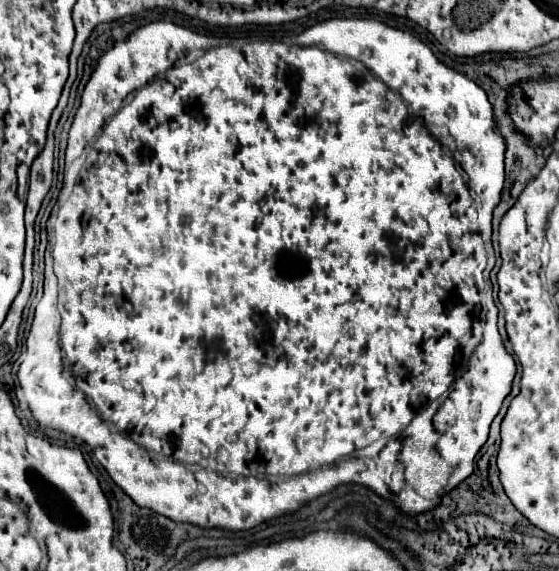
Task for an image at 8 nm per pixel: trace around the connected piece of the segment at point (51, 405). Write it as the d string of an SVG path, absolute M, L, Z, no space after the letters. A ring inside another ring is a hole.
M342 18L342 19L328 19L328 21L322 21L322 23L318 23L318 25L314 25L314 27L310 27L310 28L308 28L308 29L307 29L307 30L305 30L305 31L304 31L304 32L302 32L302 33L301 33L301 34L299 34L299 35L295 35L295 36L291 36L291 37L287 37L287 38L283 38L283 39L278 39L278 40L275 40L275 39L255 39L255 40L251 40L251 39L243 39L243 38L240 38L240 39L236 39L236 38L228 38L228 37L217 37L217 36L214 36L214 35L210 35L210 34L203 34L203 33L198 33L198 32L196 32L196 31L190 31L190 29L184 29L184 27L178 27L178 25L174 25L174 23L168 23L168 21L156 21L156 23L150 23L150 25L144 25L144 27L140 27L140 29L138 29L138 31L134 31L134 33L132 33L132 35L130 35L130 37L128 37L128 39L126 39L126 41L120 41L120 43L116 43L116 45L114 45L114 47L112 47L112 49L110 49L110 51L108 51L108 53L104 53L104 55L102 55L102 57L100 57L100 61L98 61L98 65L96 65L96 69L94 69L94 73L92 73L92 77L90 77L90 81L88 81L88 83L86 83L86 87L84 87L84 93L82 93L82 99L80 99L80 107L78 107L78 111L76 111L76 117L74 117L74 123L72 123L72 127L70 127L70 133L68 133L68 145L67 145L67 148L66 148L66 153L65 153L65 174L64 174L64 182L63 182L63 187L62 187L62 189L61 189L61 192L60 192L60 194L59 194L59 196L58 196L58 198L57 198L57 202L56 202L56 204L55 204L55 206L54 206L54 207L53 207L53 209L52 209L52 212L51 212L51 215L50 215L50 218L49 218L49 219L48 219L48 221L47 221L47 235L48 235L48 245L47 245L47 249L46 249L46 251L45 251L45 271L44 271L44 291L43 291L43 295L42 295L42 299L40 299L40 303L38 303L38 307L36 307L36 313L34 313L34 323L32 323L32 329L30 329L30 335L28 335L28 341L26 341L26 345L28 345L28 351L26 351L26 359L24 359L24 363L22 363L22 365L20 365L20 371L18 371L18 379L20 379L20 385L22 385L22 389L24 389L24 397L26 397L26 401L28 401L28 405L30 405L30 409L32 409L32 415L34 415L34 417L36 417L36 421L38 421L38 423L42 423L42 425L46 425L46 427L52 427L52 429L58 429L58 431L64 431L64 433L68 433L68 435L74 435L74 437L78 437L78 439L82 439L82 441L84 441L84 443L88 443L88 445L90 445L90 447L92 447L92 449L94 449L94 457L96 457L96 459L98 459L98 461L100 461L100 463L102 463L102 467L104 467L104 469L106 469L106 471L108 471L108 475L110 475L110 477L112 477L112 481L114 481L114 483L116 483L116 485L118 485L118 487L120 487L120 489L122 489L122 491L124 491L124 493L126 493L126 495L128 495L128 497L130 497L130 499L132 499L132 501L134 501L134 503L136 503L136 505L138 505L138 507L146 507L146 509L150 509L150 511L154 511L154 513L158 513L158 515L164 515L164 517L168 517L168 519L172 519L172 521L176 521L176 523L192 523L192 525L198 525L198 527L202 527L202 529L214 529L214 527L216 527L216 529L226 529L226 531L248 531L248 529L252 529L252 527L256 527L256 525L260 525L260 523L266 523L266 521L270 521L270 519L276 519L276 517L280 517L280 515L282 515L282 513L284 513L284 515L286 515L286 513L296 513L296 511L298 511L298 509L300 509L300 507L304 507L304 505L306 505L306 503L310 503L310 501L312 501L312 499L318 499L318 497L320 497L320 495L326 495L326 493L330 493L330 491L332 491L332 489L336 489L336 487L338 487L338 485L348 485L348 483L358 483L358 485L364 485L364 487L368 487L368 489L372 489L372 491L374 491L374 493L376 493L376 495L380 495L380 497L384 497L384 499L388 499L388 501L392 501L392 503L394 503L394 505L396 505L396 509L398 509L398 511L400 511L400 513L404 513L404 515L408 515L408 517L416 517L416 515L420 515L420 513L426 513L426 511L432 511L432 507L436 507L436 503L434 503L434 501L440 501L440 495L444 495L444 493L446 493L446 490L447 490L447 489L448 489L448 491L451 491L451 490L453 490L453 489L454 489L454 488L456 488L456 487L457 487L457 486L458 486L458 485L460 485L460 483L462 483L462 481L464 481L464 479L466 479L466 477L470 477L470 475L472 475L472 471L474 471L474 457L476 457L476 455L478 455L478 451L480 451L480 449L482 449L482 445L484 445L484 443L486 443L486 439L488 439L488 429L490 429L490 423L492 423L492 421L494 421L494 417L496 417L496 415L498 415L498 411L500 411L500 405L502 405L502 401L504 401L504 397L506 397L506 395L508 395L508 393L510 393L510 385L512 385L512 379L514 379L514 375L516 375L516 365L514 365L514 359L512 359L512 355L508 355L508 353L506 353L506 349L504 349L504 345L502 345L502 339L500 339L500 333L498 333L498 327L496 327L496 319L498 319L498 309L496 309L496 305L495 305L495 302L494 302L494 299L493 299L493 296L492 296L492 285L491 285L491 283L490 283L490 275L489 275L489 273L490 273L490 270L491 270L491 268L493 268L493 266L494 266L494 265L495 265L495 261L496 261L496 259L495 259L495 255L494 255L494 250L493 250L493 246L492 246L492 241L491 241L491 236L492 236L492 209L494 209L494 207L496 207L496 205L498 205L498 201L500 201L500 191L502 191L502 185L504 185L504 153L506 153L506 141L504 141L504 137L502 137L502 135L500 135L500 131L498 131L498 129L496 129L496 123L494 123L494 113L492 113L492 105L490 105L490 101L488 101L488 97L486 97L486 91L484 91L484 89L482 89L482 87L478 87L478 85L476 85L476 83L474 83L474 81L472 81L472 79L468 79L468 77L466 77L466 75L462 75L462 73L458 73L458 71L454 71L454 69L450 69L450 67L446 67L446 65L442 65L442 63L440 63L440 61L438 61L438 57L436 57L436 55L434 55L434 53L432 53L432 51L430 51L430 49L428 49L428 47L426 47L426 45L424 45L424 43L422 43L422 41L420 41L420 39L416 39L416 37L412 37L412 35L410 35L410 33L404 33L404 31L398 31L398 29L392 29L392 27L388 27L388 25L384 25L384 23L378 23L378 21L375 21L375 20L372 20L372 19L354 19L354 18ZM450 385L452 385L452 391L450 391L450 395L448 395L448 397L446 397L446 401L444 401L444 403L442 403L442 405L440 405L440 409L438 409L438 411L436 411L436 415L434 415L434 427L432 427L432 421L430 421L430 419L432 419L432 417L430 417L430 415L426 415L426 411L424 411L424 413L418 413L418 411L422 411L422 409L424 409L424 407L426 407L426 405L428 405L428 403L430 403L430 401L434 401L434 399L438 399L438 397L440 397L440 395L442 395L442 393L444 393L444 391L448 391L448 387L450 387ZM392 435L396 435L396 439L400 439L400 441L402 441L402 443L400 443L400 441L396 441L396 439L394 439L394 441L390 441L390 443L388 443L388 447L384 447L384 449L382 449L382 451L380 451L380 453L378 453L378 455L376 455L376 456L374 456L374 457L361 457L361 456L357 456L357 457L355 457L355 456L354 456L354 454L355 454L355 453L357 453L357 451L358 451L358 450L360 450L360 449L362 449L362 448L365 448L365 447L367 447L367 446L369 446L369 445L371 445L371 444L372 444L372 443L374 443L374 441L376 441L376 439L388 439L388 437L392 437Z

